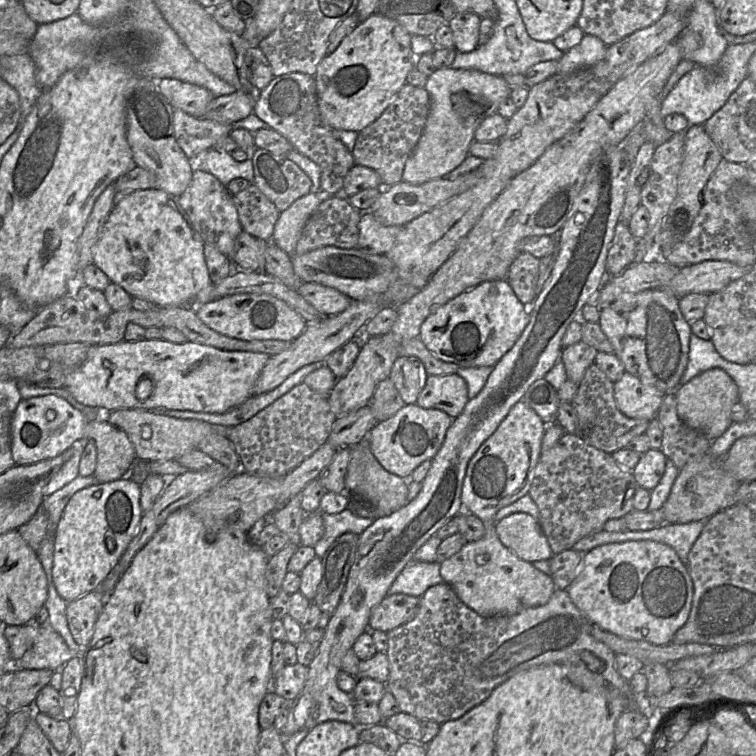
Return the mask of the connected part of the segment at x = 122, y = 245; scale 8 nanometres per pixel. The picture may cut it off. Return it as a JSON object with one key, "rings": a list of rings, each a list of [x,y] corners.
{"rings":[[[146,189],[120,196],[92,249],[93,264],[132,298],[150,301],[158,307],[185,307],[212,282],[204,257],[204,241],[182,209],[178,198],[160,189]]]}

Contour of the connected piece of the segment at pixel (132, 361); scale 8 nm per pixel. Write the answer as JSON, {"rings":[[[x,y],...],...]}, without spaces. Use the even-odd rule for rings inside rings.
{"rings":[[[162,339],[89,345],[86,360],[66,377],[64,388],[79,403],[105,413],[119,409],[168,409],[220,414],[254,396],[255,382],[269,358],[265,353],[227,351],[189,341],[175,344]]]}

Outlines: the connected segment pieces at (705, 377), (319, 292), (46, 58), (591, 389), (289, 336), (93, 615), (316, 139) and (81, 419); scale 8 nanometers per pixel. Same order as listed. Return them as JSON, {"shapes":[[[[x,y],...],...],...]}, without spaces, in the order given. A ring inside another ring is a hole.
{"shapes":[[[[715,367],[706,370],[673,392],[676,394],[679,418],[711,441],[720,437],[733,423],[731,409],[739,401],[739,391],[737,384],[723,369]]],[[[314,282],[302,283],[296,292],[326,316],[343,312],[351,303],[351,299],[338,290]]],[[[78,12],[53,22],[38,24],[37,32],[30,41],[29,55],[36,66],[36,81],[41,89],[52,87],[67,71],[88,65],[94,61],[92,45],[109,29],[86,23]]],[[[594,362],[585,371],[582,381],[578,384],[577,392],[571,401],[576,416],[576,435],[587,444],[612,454],[628,443],[637,435],[645,433],[649,420],[630,418],[618,408],[614,397],[613,382]]],[[[235,294],[195,307],[198,318],[212,330],[230,338],[244,341],[293,341],[307,326],[301,315],[284,301],[268,294]]],[[[100,590],[91,591],[67,603],[66,618],[74,641],[85,649],[93,636],[95,623],[106,599]]],[[[290,72],[274,77],[268,86],[259,92],[253,114],[284,136],[296,151],[320,167],[320,189],[323,192],[330,196],[341,195],[344,178],[355,165],[355,161],[352,152],[333,136],[333,129],[322,121],[314,76]]],[[[57,395],[22,399],[12,416],[11,451],[17,465],[30,465],[54,458],[81,438],[95,442],[97,465],[93,476],[98,483],[126,477],[137,461],[134,445],[128,435],[109,424],[105,415],[97,420],[88,421],[81,411]]]]}

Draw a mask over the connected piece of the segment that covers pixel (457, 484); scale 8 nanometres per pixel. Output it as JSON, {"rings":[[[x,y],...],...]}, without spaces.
{"rings":[[[617,145],[603,148],[592,160],[585,183],[574,201],[571,213],[557,235],[558,254],[549,279],[542,291],[529,306],[530,320],[513,347],[497,362],[482,390],[469,399],[459,416],[447,430],[444,442],[432,458],[431,467],[422,481],[422,488],[417,497],[389,516],[374,519],[371,526],[359,535],[354,562],[350,568],[348,580],[341,601],[332,614],[324,636],[316,646],[315,656],[308,666],[308,675],[301,693],[290,702],[288,719],[281,729],[283,737],[287,737],[302,729],[312,729],[316,725],[330,720],[337,720],[356,725],[354,700],[351,694],[342,691],[336,682],[341,671],[341,661],[348,650],[352,649],[356,639],[368,631],[372,609],[388,594],[388,590],[399,573],[409,563],[416,551],[427,542],[449,520],[462,512],[461,493],[467,465],[481,444],[497,429],[510,409],[522,399],[528,388],[546,373],[561,358],[562,339],[570,323],[580,319],[582,308],[594,301],[604,283],[606,259],[611,247],[615,227],[620,220],[625,201],[627,180],[631,171],[631,162],[624,150]]]}

